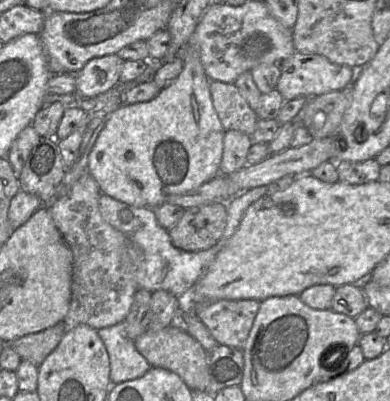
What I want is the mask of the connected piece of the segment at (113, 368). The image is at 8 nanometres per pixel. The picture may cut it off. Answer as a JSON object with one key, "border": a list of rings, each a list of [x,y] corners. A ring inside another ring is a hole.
{"border":[[[124,321],[97,332],[109,356],[111,385],[139,378],[151,368],[127,336]]]}

